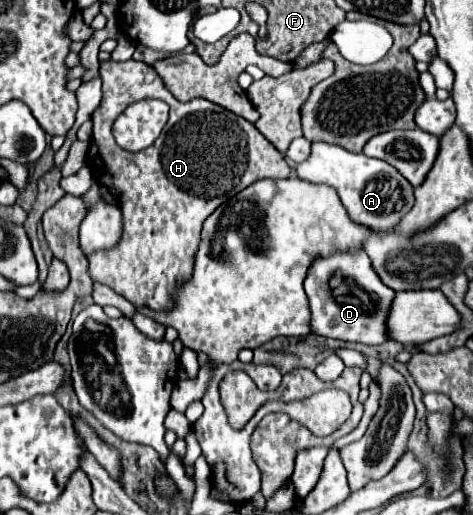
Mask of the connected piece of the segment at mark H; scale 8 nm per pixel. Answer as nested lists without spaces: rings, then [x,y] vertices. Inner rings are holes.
[[[128,60],[128,62],[100,62],[102,76],[102,92],[104,98],[100,106],[92,114],[94,134],[92,146],[88,150],[88,166],[94,172],[96,182],[100,184],[100,164],[112,176],[110,184],[120,188],[120,208],[124,214],[124,234],[116,248],[94,252],[88,256],[90,276],[106,286],[110,286],[116,294],[130,300],[134,306],[148,306],[152,310],[168,310],[170,294],[174,288],[182,284],[182,280],[190,278],[194,266],[194,254],[200,244],[202,222],[230,196],[242,192],[252,182],[262,178],[290,178],[292,170],[288,168],[284,154],[280,154],[248,120],[228,112],[226,108],[212,104],[204,98],[194,98],[190,102],[178,102],[162,84],[162,78],[156,70],[144,62]],[[144,98],[160,98],[170,106],[170,120],[164,126],[158,140],[140,152],[122,150],[112,136],[112,124],[118,114],[124,112],[130,104]]]

